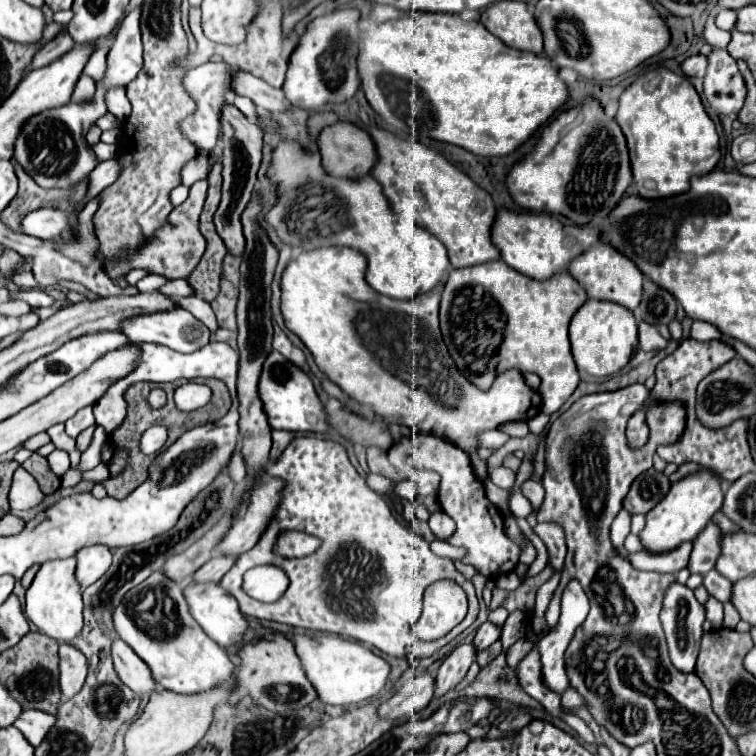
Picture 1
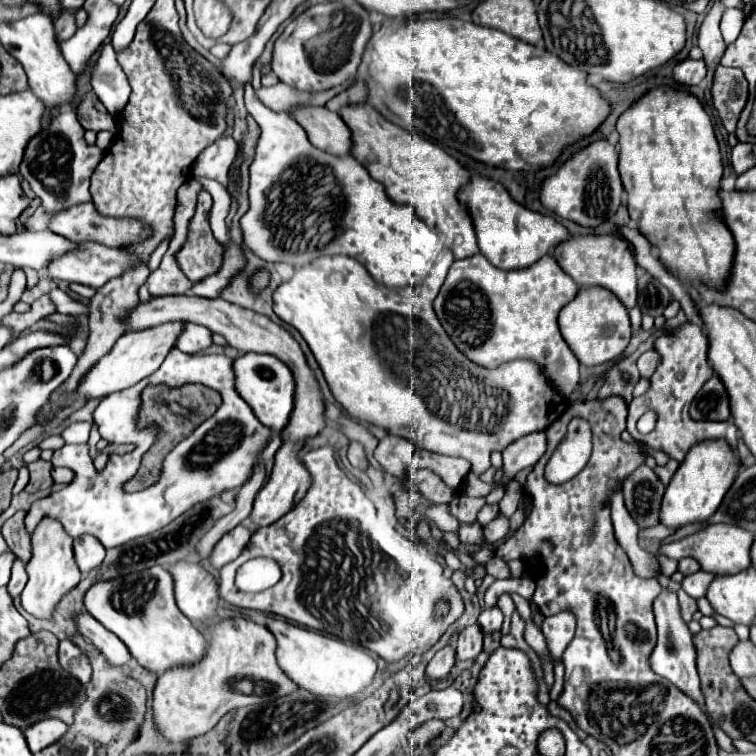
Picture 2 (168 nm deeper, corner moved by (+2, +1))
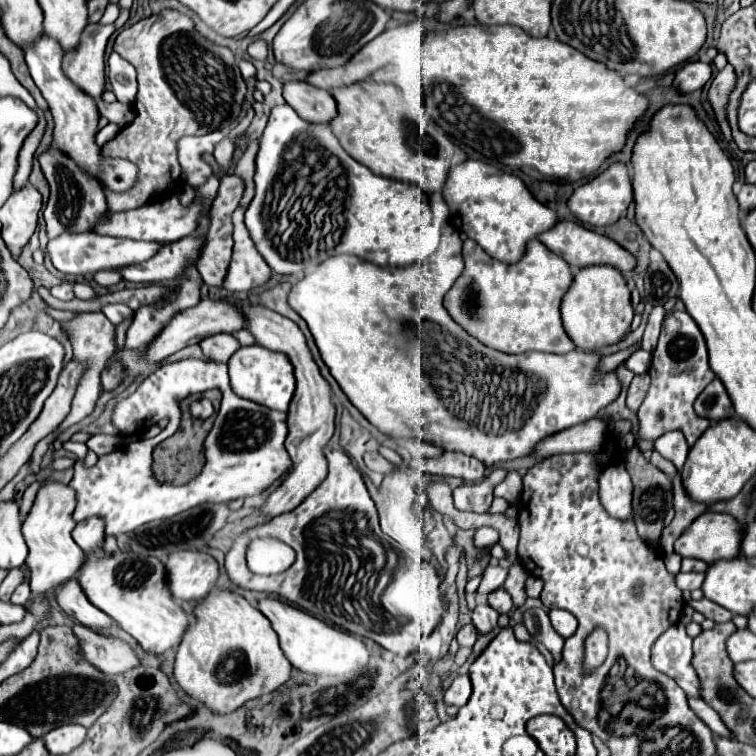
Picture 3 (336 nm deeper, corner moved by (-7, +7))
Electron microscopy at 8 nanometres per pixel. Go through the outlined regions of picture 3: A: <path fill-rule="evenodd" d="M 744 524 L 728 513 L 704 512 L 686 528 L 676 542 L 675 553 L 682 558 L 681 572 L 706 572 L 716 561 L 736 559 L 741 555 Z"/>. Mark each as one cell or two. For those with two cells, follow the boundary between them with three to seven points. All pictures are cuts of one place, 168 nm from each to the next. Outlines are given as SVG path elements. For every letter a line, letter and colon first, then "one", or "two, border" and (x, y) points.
A: two, border (683, 558), (689, 556), (701, 559), (708, 566)

